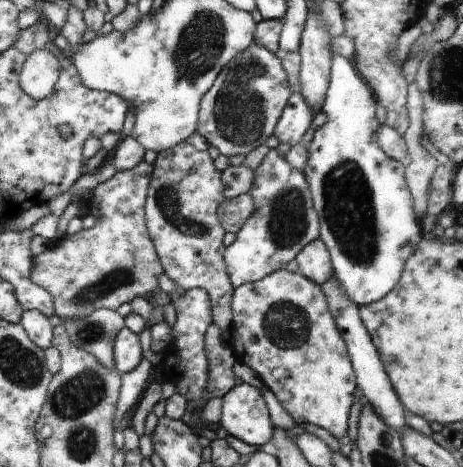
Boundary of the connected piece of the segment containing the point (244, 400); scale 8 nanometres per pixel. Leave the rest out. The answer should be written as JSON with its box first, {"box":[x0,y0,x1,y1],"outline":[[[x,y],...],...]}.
{"box":[221,383,274,448],"outline":[[[239,383],[222,397],[221,425],[228,435],[262,448],[274,437],[263,395],[255,386]]]}

